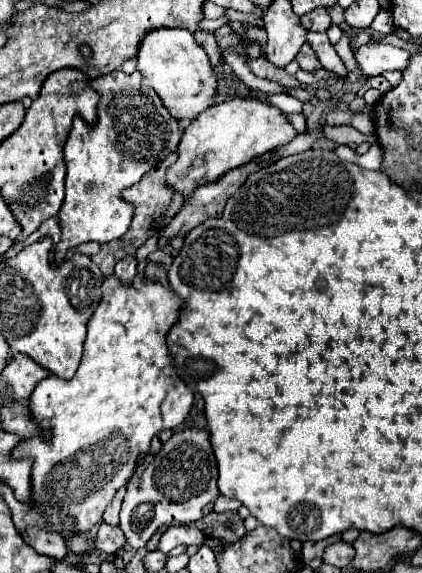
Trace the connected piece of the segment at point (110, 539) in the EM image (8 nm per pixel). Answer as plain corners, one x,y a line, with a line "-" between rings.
103,522
98,530
93,546
95,549
104,553
115,554
126,543
126,537
119,526
113,526

